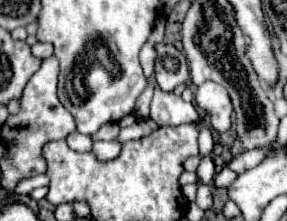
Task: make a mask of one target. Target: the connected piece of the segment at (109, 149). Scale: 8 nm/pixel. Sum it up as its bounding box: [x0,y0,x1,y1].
[93,140,121,160]

